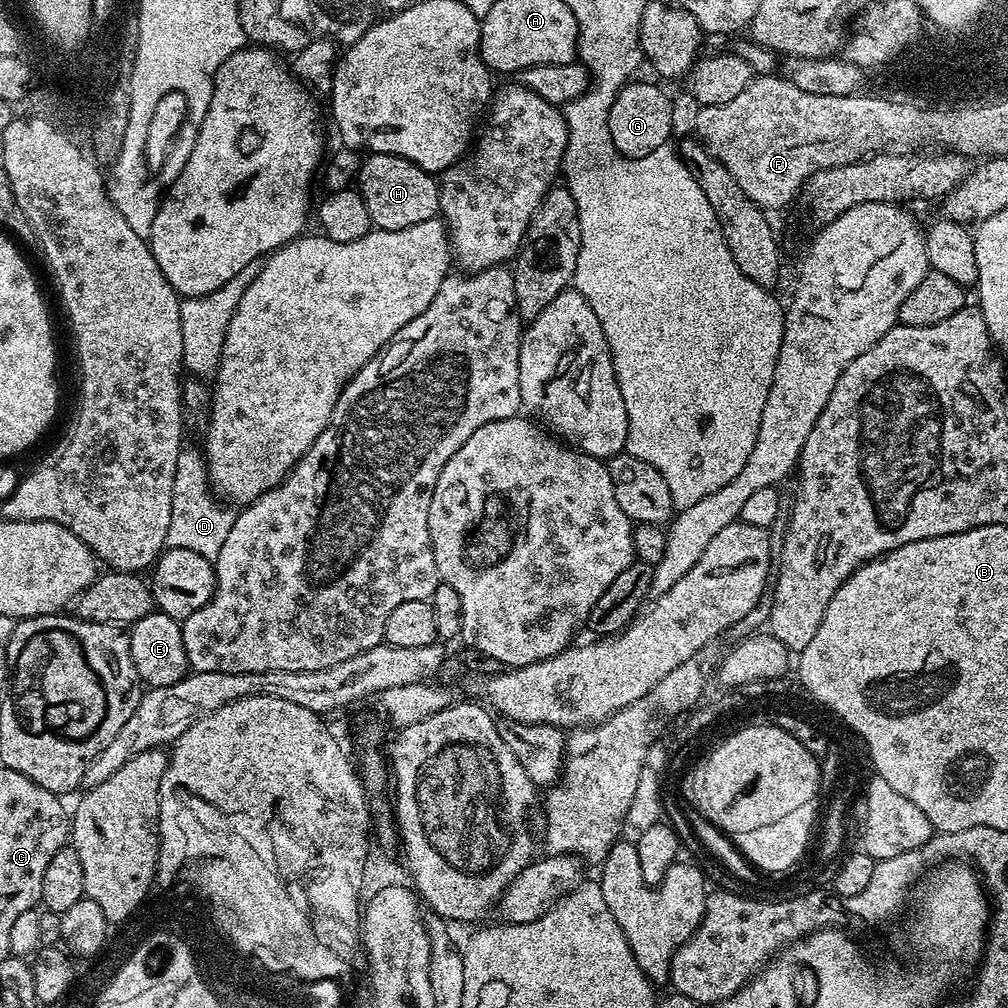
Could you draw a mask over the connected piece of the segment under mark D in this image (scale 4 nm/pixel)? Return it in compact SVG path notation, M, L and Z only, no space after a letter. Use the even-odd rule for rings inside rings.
M191 442L180 445L177 469L174 476L173 505L167 530L167 545L172 548L192 549L207 560L215 561L219 550L236 521L235 509L220 503L208 480L207 464L201 449Z

